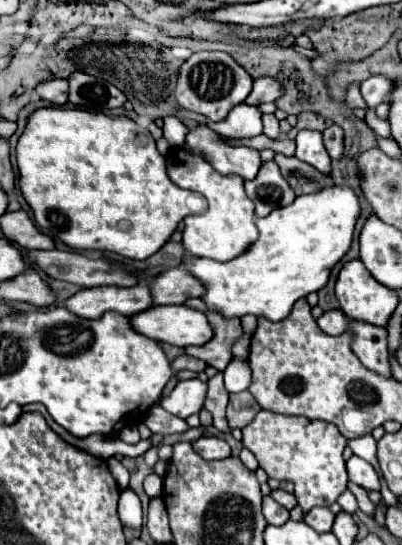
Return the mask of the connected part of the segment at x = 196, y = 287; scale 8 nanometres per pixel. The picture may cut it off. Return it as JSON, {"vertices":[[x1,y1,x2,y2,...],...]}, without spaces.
{"vertices":[[183,266,159,274,151,286,157,304,185,304,189,298,201,298,201,290,205,290,205,286,201,286,193,274,187,274]]}

